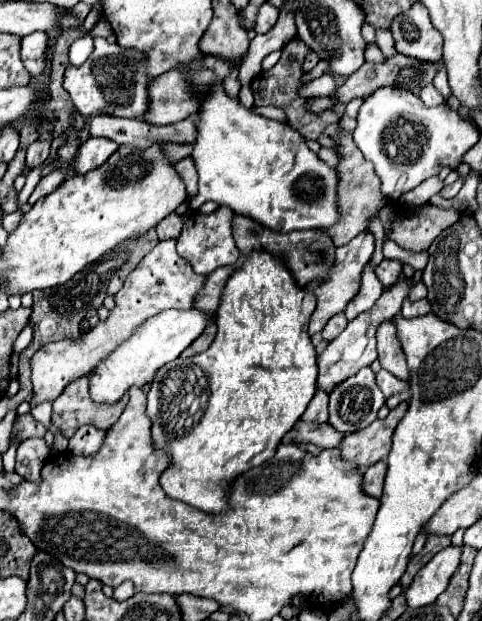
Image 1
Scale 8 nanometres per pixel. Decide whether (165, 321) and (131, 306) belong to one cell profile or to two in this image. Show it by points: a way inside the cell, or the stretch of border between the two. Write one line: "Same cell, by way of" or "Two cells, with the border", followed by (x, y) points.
Two cells, with the border (138, 331), (138, 328), (141, 328), (142, 324), (146, 323), (146, 320), (149, 320), (152, 316), (157, 316), (160, 312), (169, 309), (181, 310)

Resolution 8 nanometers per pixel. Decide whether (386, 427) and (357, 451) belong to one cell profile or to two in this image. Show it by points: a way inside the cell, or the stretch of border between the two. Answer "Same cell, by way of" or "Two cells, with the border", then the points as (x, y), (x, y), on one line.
Same cell, by way of (373, 443)

